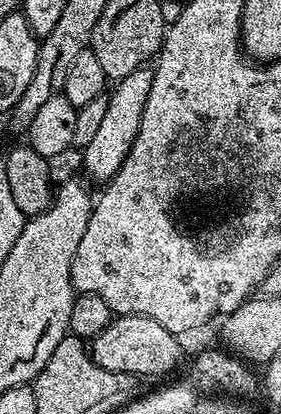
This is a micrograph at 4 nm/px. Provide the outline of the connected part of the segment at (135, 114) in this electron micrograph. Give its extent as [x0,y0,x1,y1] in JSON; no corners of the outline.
[83,66,152,185]

